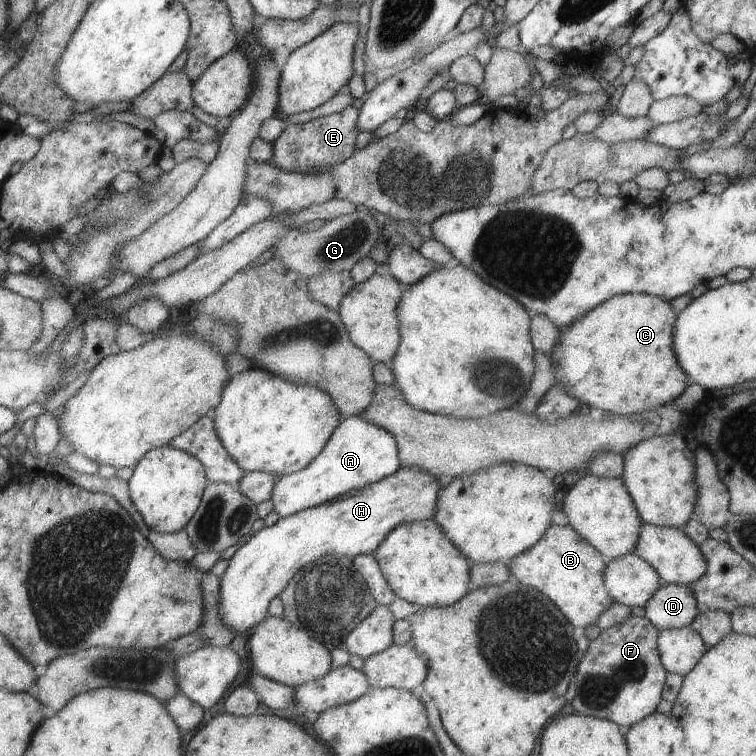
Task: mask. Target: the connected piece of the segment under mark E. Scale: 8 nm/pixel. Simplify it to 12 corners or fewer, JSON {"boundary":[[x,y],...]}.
{"boundary":[[359,110],[291,123],[272,143],[286,172],[326,170],[356,150]]}

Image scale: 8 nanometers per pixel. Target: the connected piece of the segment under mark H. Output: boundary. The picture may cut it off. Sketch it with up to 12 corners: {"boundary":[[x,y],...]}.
{"boundary":[[402,468],[254,532],[220,579],[238,634],[308,563],[373,553],[444,486]]}

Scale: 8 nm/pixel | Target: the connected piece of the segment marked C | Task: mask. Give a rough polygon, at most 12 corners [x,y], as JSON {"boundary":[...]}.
{"boundary":[[611,296],[570,323],[556,384],[606,414],[672,403],[690,383],[677,315]]}

